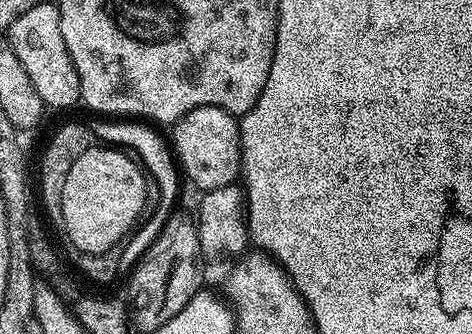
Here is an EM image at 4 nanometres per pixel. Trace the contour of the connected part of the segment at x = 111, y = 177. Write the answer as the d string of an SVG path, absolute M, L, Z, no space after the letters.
M116 146L87 148L78 162L70 166L70 174L66 174L58 217L75 251L102 254L119 245L145 215L144 199L148 196L148 188L150 192L143 167L127 151Z

